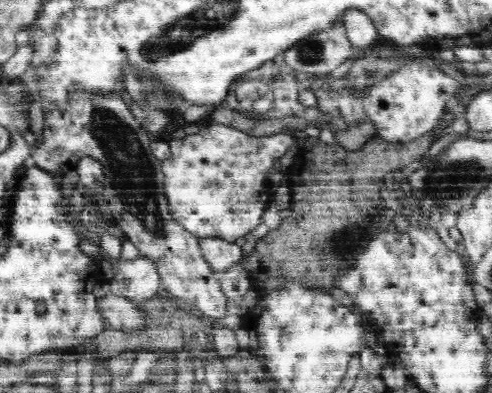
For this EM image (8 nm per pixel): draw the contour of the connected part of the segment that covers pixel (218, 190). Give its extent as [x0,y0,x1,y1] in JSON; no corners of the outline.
[162,122,297,243]

